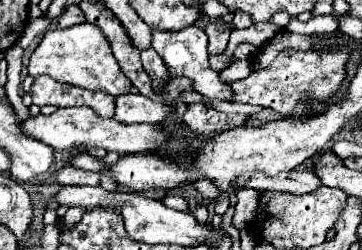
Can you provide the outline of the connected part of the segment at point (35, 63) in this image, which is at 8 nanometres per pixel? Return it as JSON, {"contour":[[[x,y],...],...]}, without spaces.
{"contour":[[[81,23],[73,25],[69,29],[53,29],[47,31],[33,51],[27,67],[29,75],[51,75],[57,81],[71,83],[75,87],[93,89],[93,91],[107,91],[109,95],[117,97],[121,93],[129,93],[131,81],[121,71],[119,63],[113,59],[113,53],[109,51],[109,43],[105,35],[101,35],[101,29],[93,23]]]}

